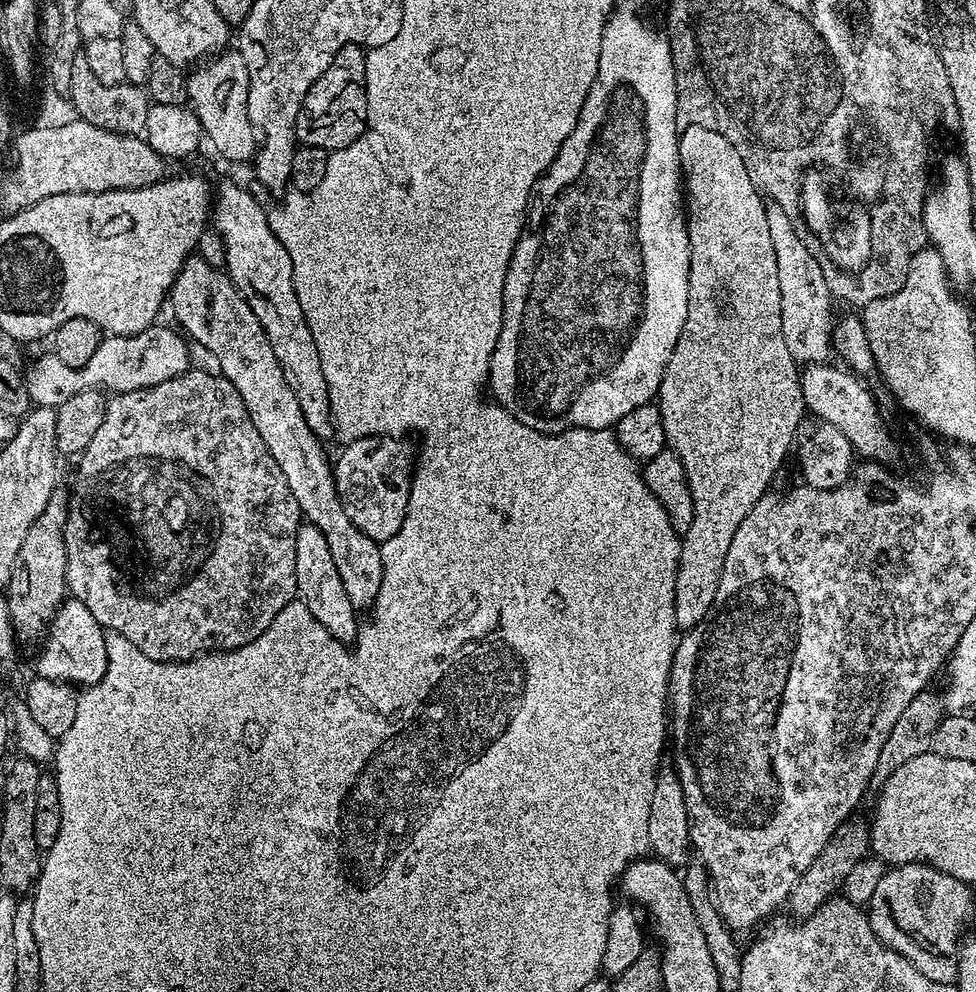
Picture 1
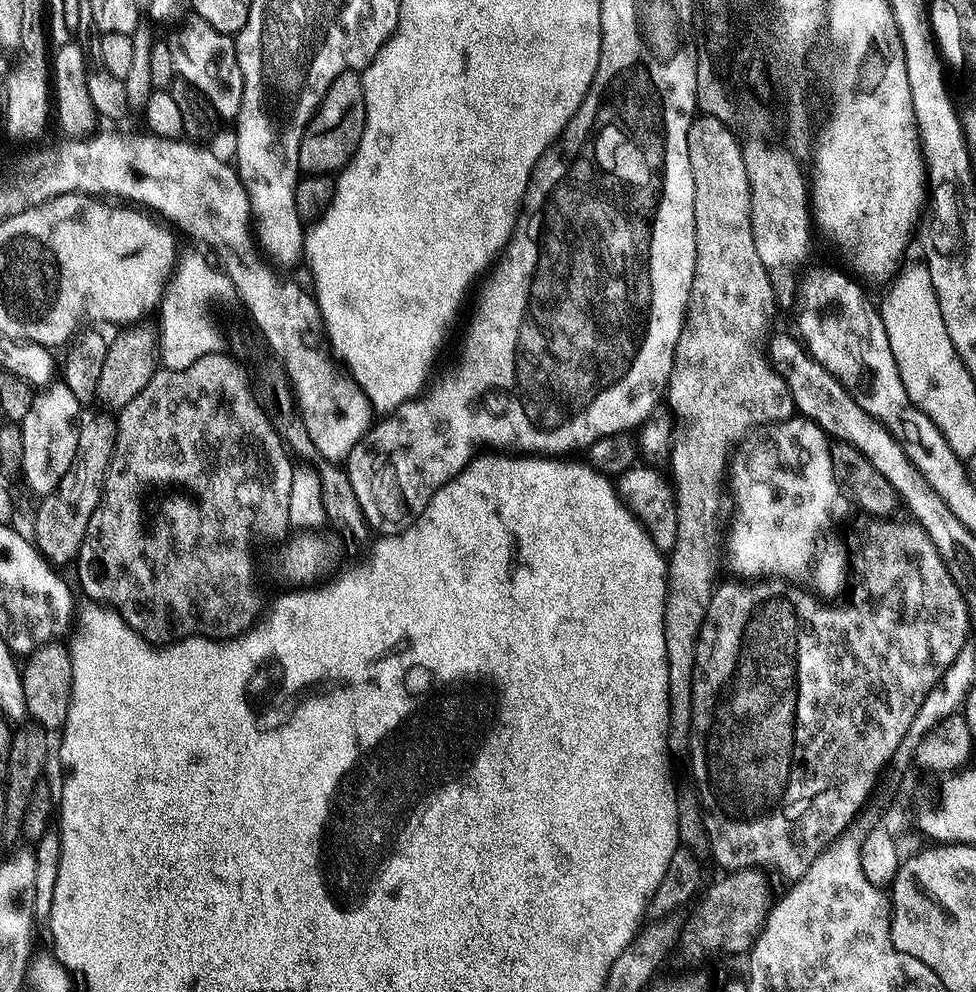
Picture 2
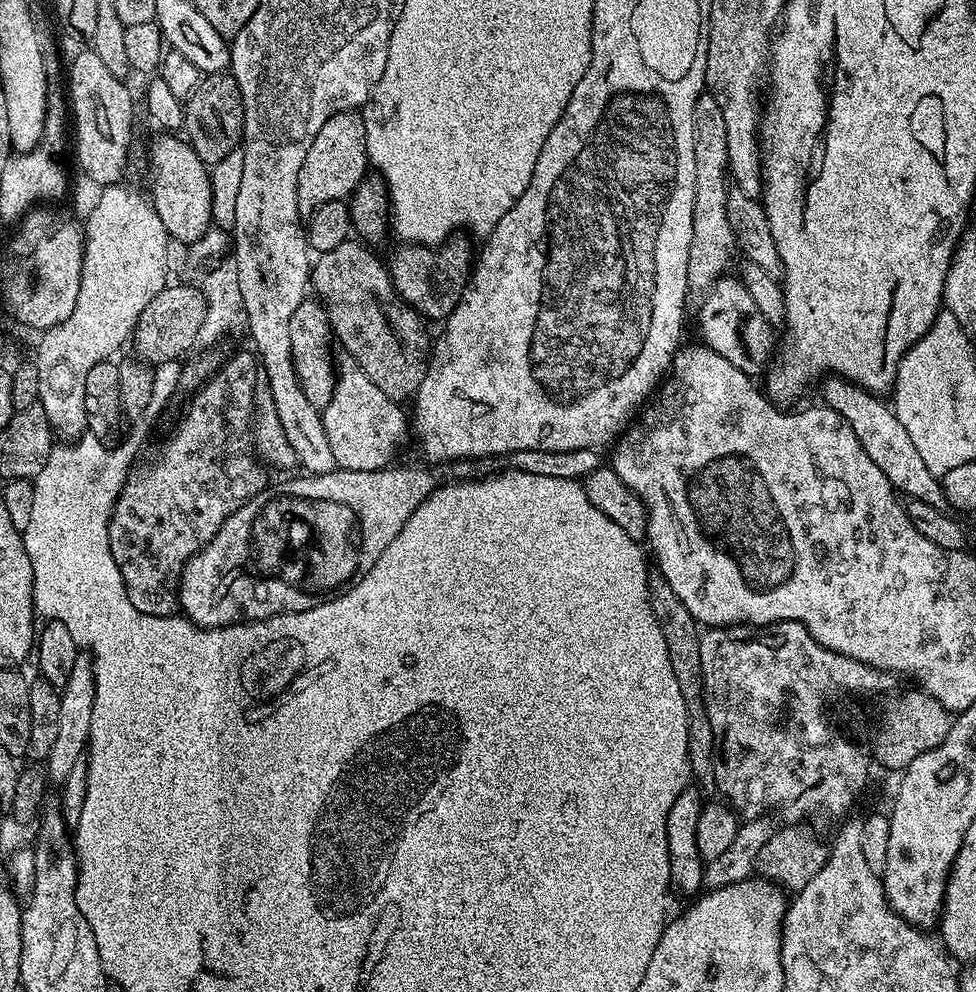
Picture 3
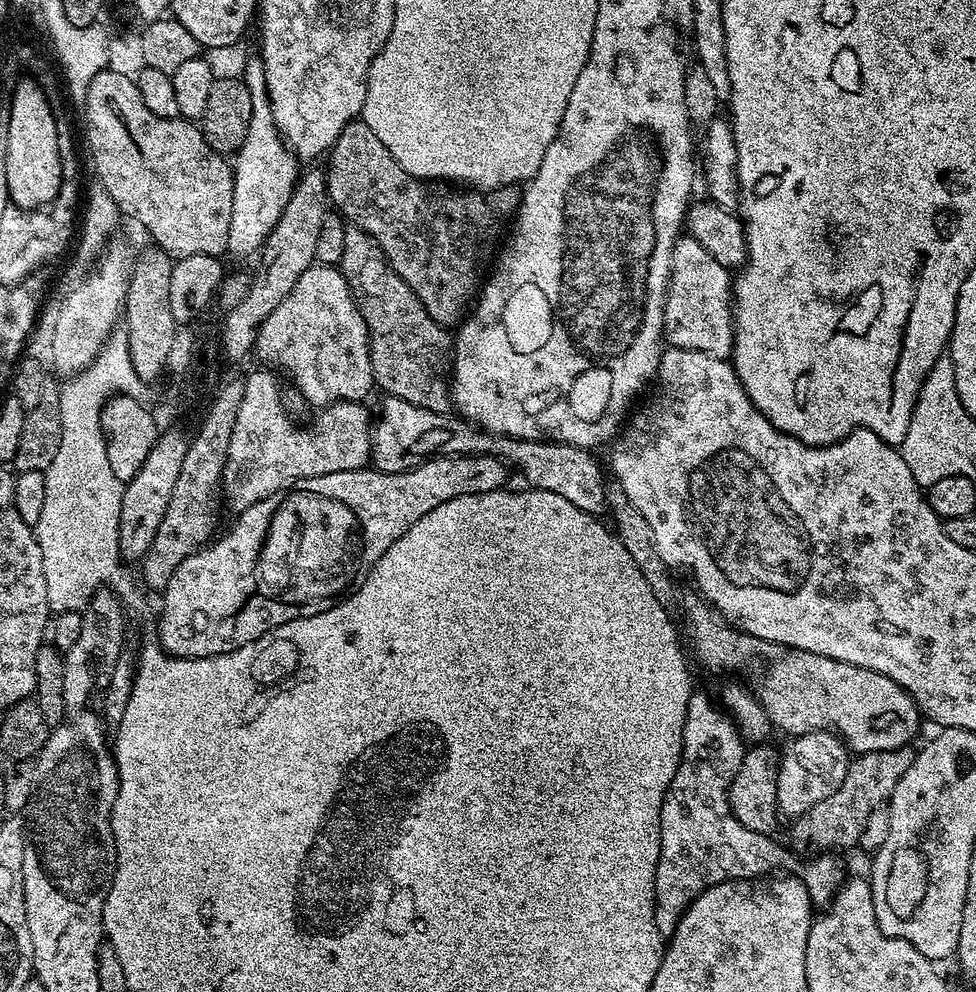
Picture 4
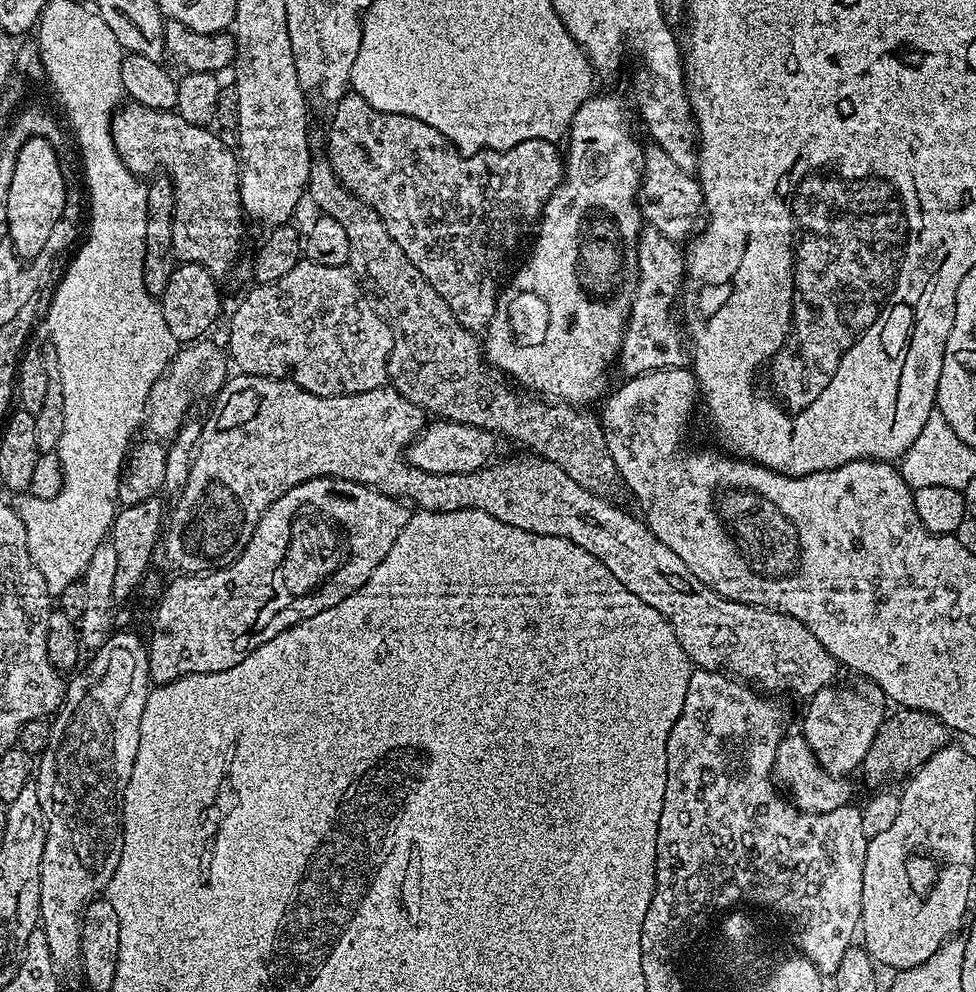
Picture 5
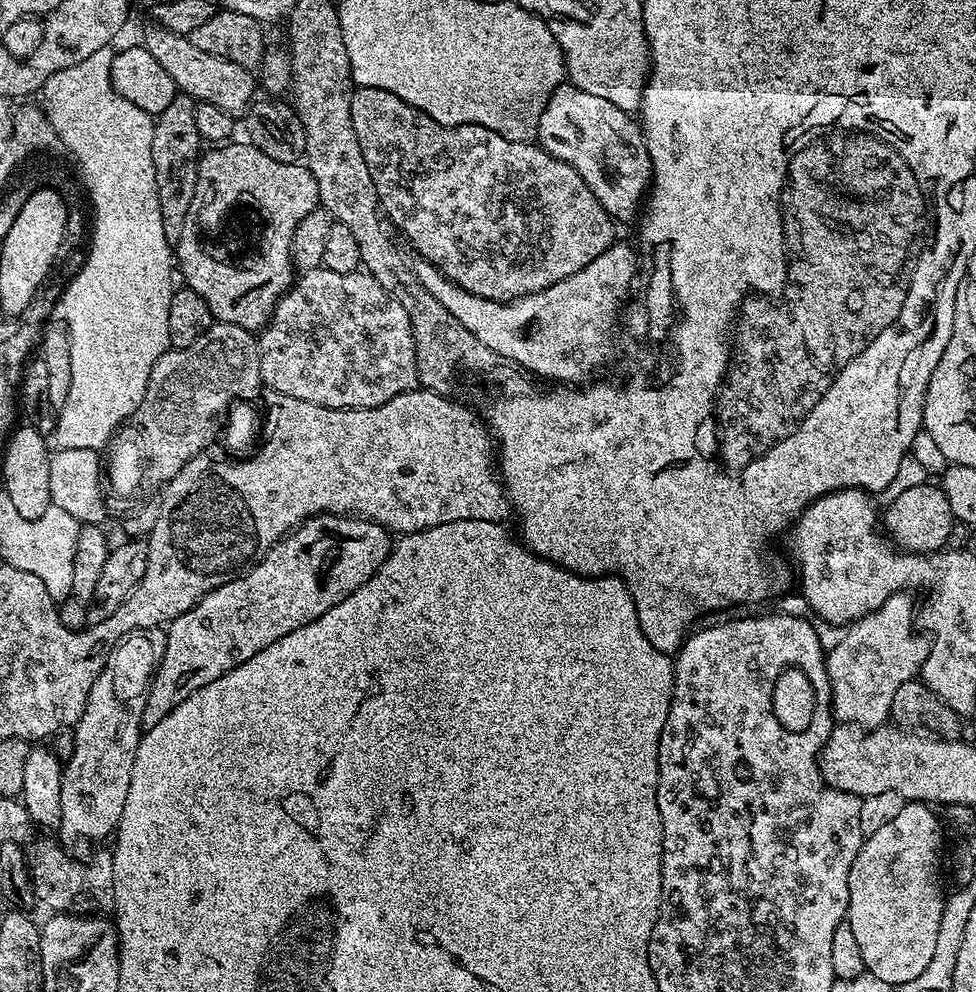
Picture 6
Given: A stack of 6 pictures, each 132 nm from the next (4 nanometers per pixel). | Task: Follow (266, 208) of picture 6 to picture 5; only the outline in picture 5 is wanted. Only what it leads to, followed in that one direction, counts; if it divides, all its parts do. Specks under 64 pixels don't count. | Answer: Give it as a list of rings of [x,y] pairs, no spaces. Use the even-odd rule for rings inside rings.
[[[131,102],[112,117],[114,146],[132,175],[147,177],[157,171],[156,164],[161,164],[172,179],[173,256],[177,261],[202,266],[211,276],[223,278],[240,256],[246,216],[240,205],[241,169],[237,153],[231,147],[228,149],[212,130],[189,124],[175,110],[159,112]]]

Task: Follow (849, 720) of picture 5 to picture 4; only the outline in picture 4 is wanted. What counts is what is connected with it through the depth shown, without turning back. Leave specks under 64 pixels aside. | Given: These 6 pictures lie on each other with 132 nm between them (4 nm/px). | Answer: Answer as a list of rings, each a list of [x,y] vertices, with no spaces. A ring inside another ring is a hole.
[[[827,730],[802,734],[787,743],[788,749],[779,757],[780,769],[776,773],[776,806],[781,817],[795,818],[830,798],[830,794],[842,786],[850,763],[850,749],[836,733]]]

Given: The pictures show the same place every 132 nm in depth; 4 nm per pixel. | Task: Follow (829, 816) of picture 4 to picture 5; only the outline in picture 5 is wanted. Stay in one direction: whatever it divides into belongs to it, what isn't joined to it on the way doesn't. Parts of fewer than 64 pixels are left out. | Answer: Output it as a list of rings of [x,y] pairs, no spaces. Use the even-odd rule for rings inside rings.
[[[917,708],[895,709],[896,713],[885,715],[878,726],[878,734],[874,734],[874,742],[870,742],[870,750],[866,750],[866,758],[862,765],[862,773],[872,786],[884,786],[891,776],[907,777],[921,768],[931,756],[938,754],[950,742],[950,729],[929,712]]]

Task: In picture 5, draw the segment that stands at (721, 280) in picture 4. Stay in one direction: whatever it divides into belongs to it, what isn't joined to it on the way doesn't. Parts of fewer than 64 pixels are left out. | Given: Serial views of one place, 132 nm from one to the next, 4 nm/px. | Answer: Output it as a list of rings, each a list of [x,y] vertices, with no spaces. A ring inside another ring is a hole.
[[[647,226],[641,227],[640,229],[640,238],[636,242],[636,290],[634,293],[634,299],[632,302],[632,313],[628,315],[628,325],[624,327],[624,345],[620,347],[620,354],[618,357],[619,363],[622,365],[624,363],[624,373],[625,377],[629,376],[641,376],[642,374],[646,374],[647,372],[653,372],[656,368],[682,368],[685,367],[686,360],[684,360],[684,352],[686,356],[686,348],[683,348],[680,345],[680,332],[676,329],[676,324],[672,321],[672,303],[676,300],[676,295],[680,292],[680,284],[685,283],[686,280],[686,265],[684,262],[684,252],[682,251],[681,245],[677,243],[675,240],[671,240],[670,238],[666,238],[664,235],[658,231],[656,228],[649,228]]]

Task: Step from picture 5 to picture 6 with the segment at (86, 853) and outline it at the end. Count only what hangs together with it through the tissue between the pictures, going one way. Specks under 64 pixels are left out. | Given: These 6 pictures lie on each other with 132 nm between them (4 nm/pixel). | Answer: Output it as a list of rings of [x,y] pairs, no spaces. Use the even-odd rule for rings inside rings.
[[[163,627],[159,628],[141,628],[135,633],[134,638],[125,638],[112,649],[108,655],[107,662],[104,663],[104,669],[98,674],[98,678],[94,682],[94,686],[88,695],[88,705],[86,710],[82,710],[82,718],[75,724],[75,736],[73,738],[73,752],[66,758],[64,764],[64,773],[62,774],[62,814],[60,815],[60,823],[58,825],[59,839],[64,840],[100,840],[96,842],[104,842],[104,839],[111,837],[116,831],[116,827],[120,825],[122,818],[122,806],[126,806],[126,793],[130,791],[130,770],[134,770],[134,754],[140,745],[140,737],[142,735],[142,714],[146,706],[146,698],[148,697],[148,688],[152,685],[152,677],[156,674],[156,667],[162,662],[162,654],[166,650],[167,631]]]

